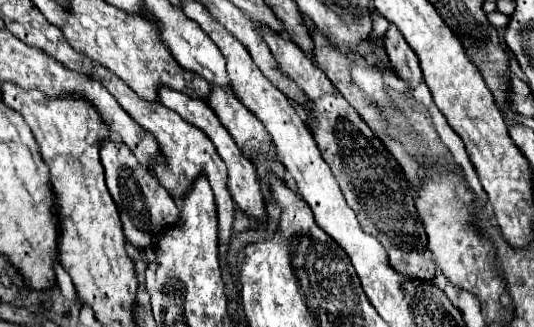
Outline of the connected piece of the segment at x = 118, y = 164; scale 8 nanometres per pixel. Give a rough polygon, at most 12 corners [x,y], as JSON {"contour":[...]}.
{"contour":[[102,144],[126,240],[156,248],[180,224],[174,200],[130,148]]}

